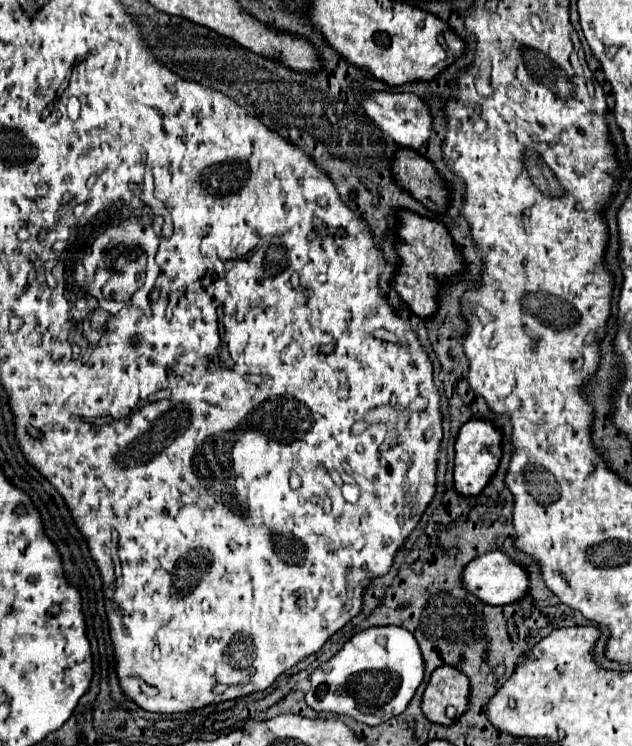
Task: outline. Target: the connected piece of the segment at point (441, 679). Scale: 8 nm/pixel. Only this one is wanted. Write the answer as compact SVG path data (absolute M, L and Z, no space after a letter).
M452 666L432 672L422 694L422 712L430 722L452 724L466 708L468 678Z

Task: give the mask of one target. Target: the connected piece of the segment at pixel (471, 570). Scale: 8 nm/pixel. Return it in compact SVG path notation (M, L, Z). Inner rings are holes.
M496 550L496 552L486 552L478 558L474 558L462 572L460 576L462 586L466 592L470 592L472 596L476 596L478 600L482 600L484 604L512 604L516 600L520 600L526 594L528 588L528 576L526 570L512 562L504 552Z

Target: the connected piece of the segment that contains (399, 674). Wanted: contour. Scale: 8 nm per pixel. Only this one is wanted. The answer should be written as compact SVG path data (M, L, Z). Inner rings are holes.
M372 626L354 634L322 668L314 670L310 676L310 690L304 694L306 704L314 712L330 712L338 716L348 716L360 724L378 726L396 714L402 714L412 700L416 688L424 678L424 662L412 632L400 626Z

